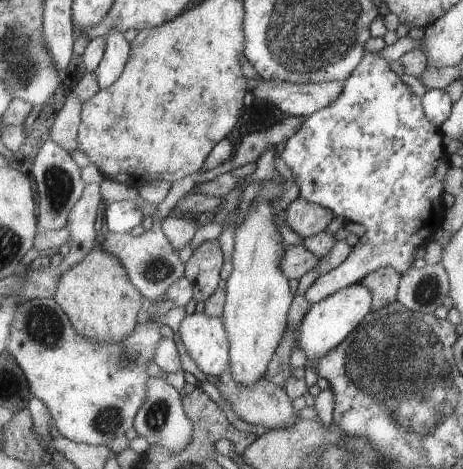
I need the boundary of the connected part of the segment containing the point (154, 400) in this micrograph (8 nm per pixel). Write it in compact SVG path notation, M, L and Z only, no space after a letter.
M163 375L148 379L148 399L135 419L137 435L145 437L151 446L157 445L172 453L182 453L185 446L192 443L194 435L194 423L184 409L183 396L184 393L174 389Z

